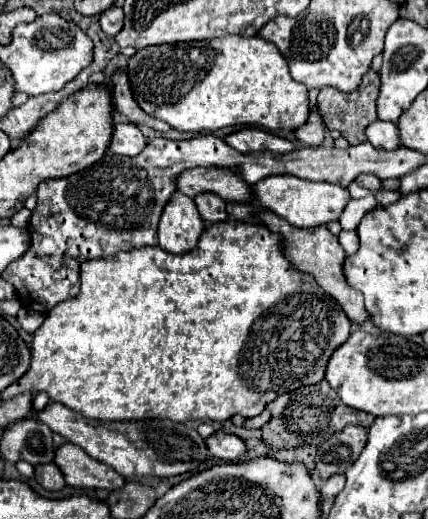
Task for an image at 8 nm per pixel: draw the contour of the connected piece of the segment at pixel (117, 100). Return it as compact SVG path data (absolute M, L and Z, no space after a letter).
M116 70L114 76L112 76L112 98L114 98L114 104L118 108L118 112L122 112L128 122L140 126L142 122L154 130L160 130L160 132L168 132L170 126L166 122L160 122L160 120L154 120L150 116L146 116L142 112L142 108L138 108L138 104L134 104L134 98L132 98L132 92L130 92L130 84L128 84L128 76L124 70Z

